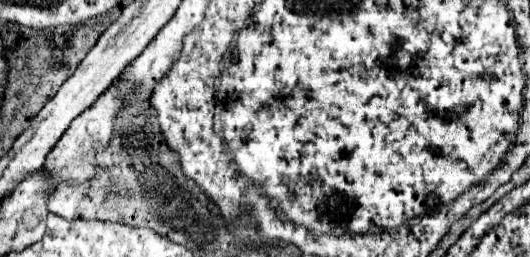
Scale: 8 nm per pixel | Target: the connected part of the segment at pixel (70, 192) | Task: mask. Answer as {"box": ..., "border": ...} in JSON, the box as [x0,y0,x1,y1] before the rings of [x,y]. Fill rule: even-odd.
{"box":[49,180,91,220],"border":[[[85,180],[81,184],[61,184],[57,190],[51,194],[49,200],[49,212],[63,216],[67,220],[75,218],[75,212],[79,208],[79,202],[89,194],[91,182]]]}

